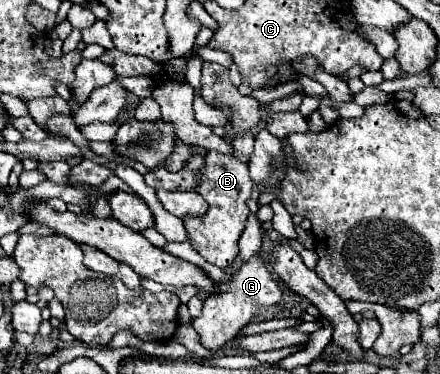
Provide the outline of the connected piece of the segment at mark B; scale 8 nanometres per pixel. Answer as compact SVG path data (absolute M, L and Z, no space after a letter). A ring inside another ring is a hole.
M210 151L206 155L206 167L202 171L202 183L198 185L198 193L206 199L208 211L204 219L186 217L184 227L190 237L192 247L210 263L226 269L238 255L238 235L242 233L244 221L250 215L246 201L250 199L254 181L250 179L248 165L238 161L232 155L222 155L218 151Z

